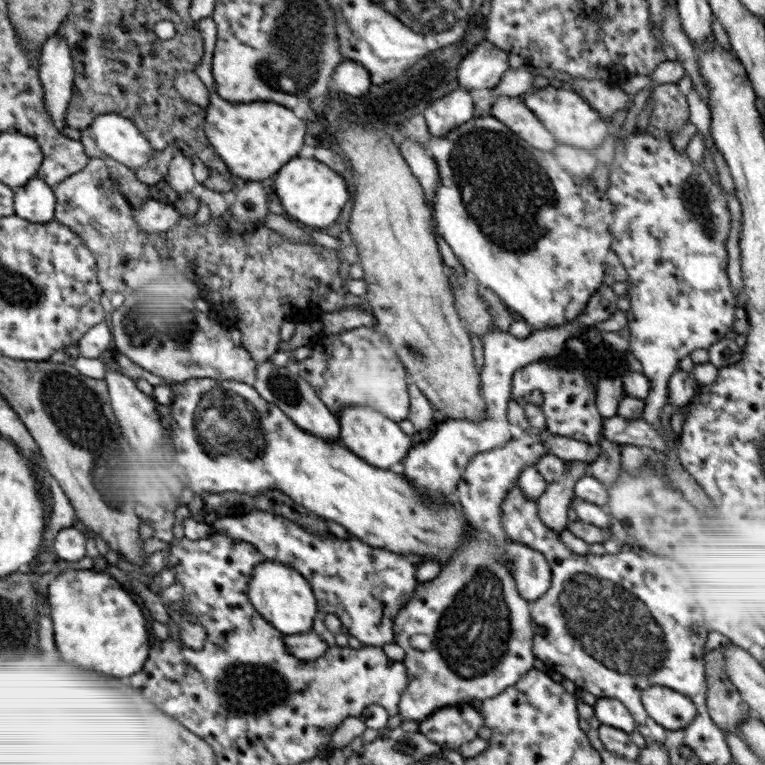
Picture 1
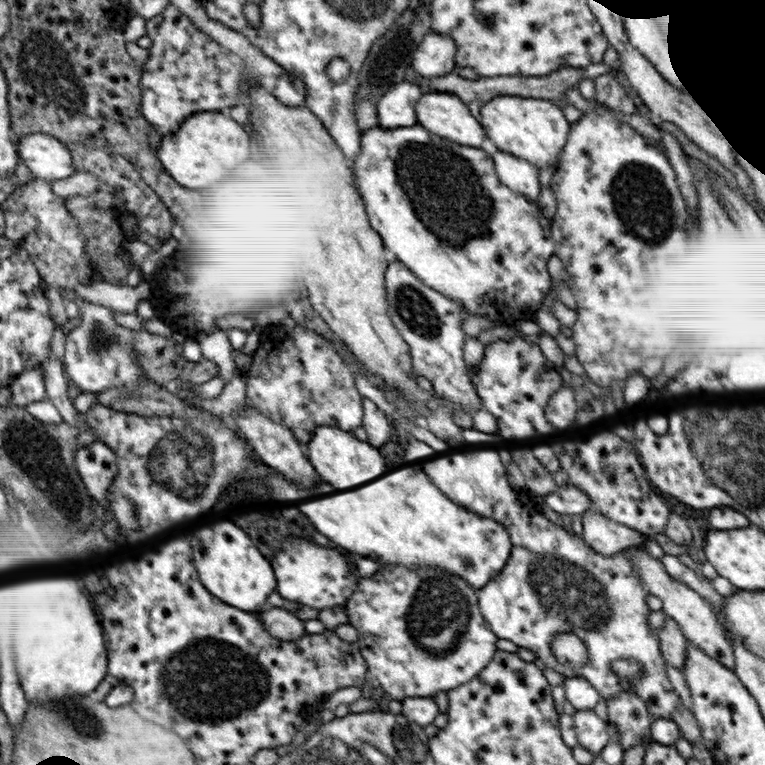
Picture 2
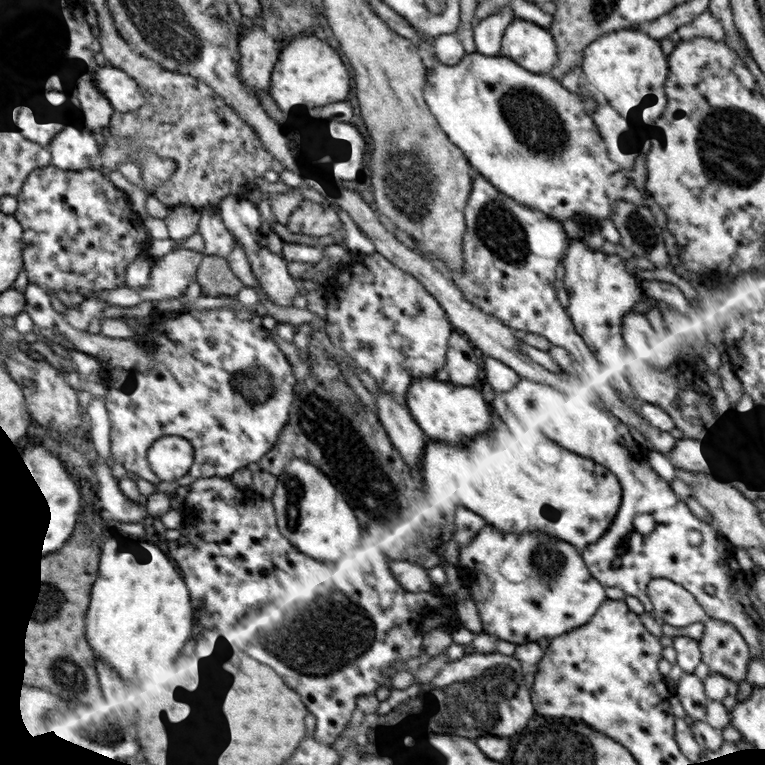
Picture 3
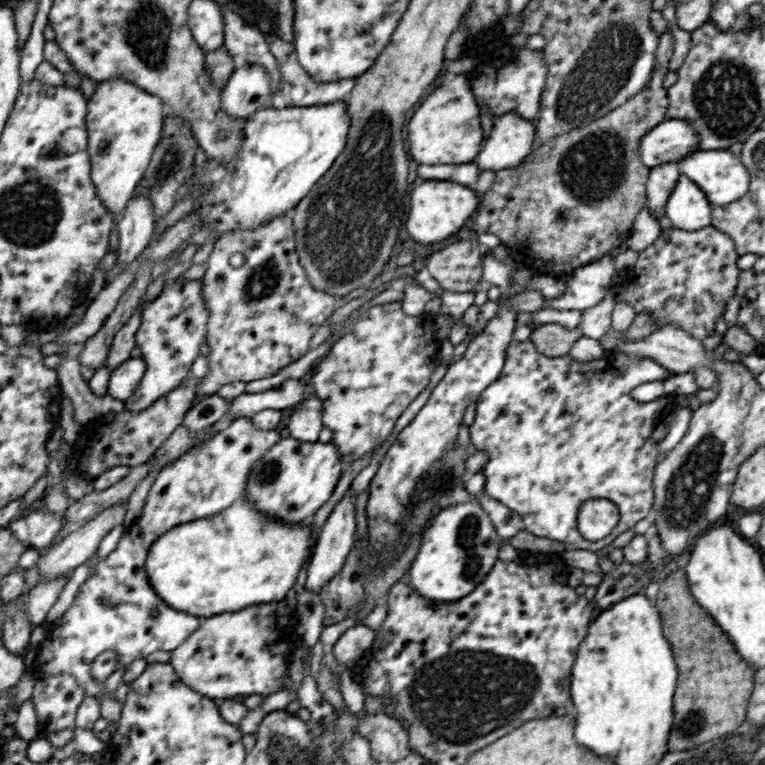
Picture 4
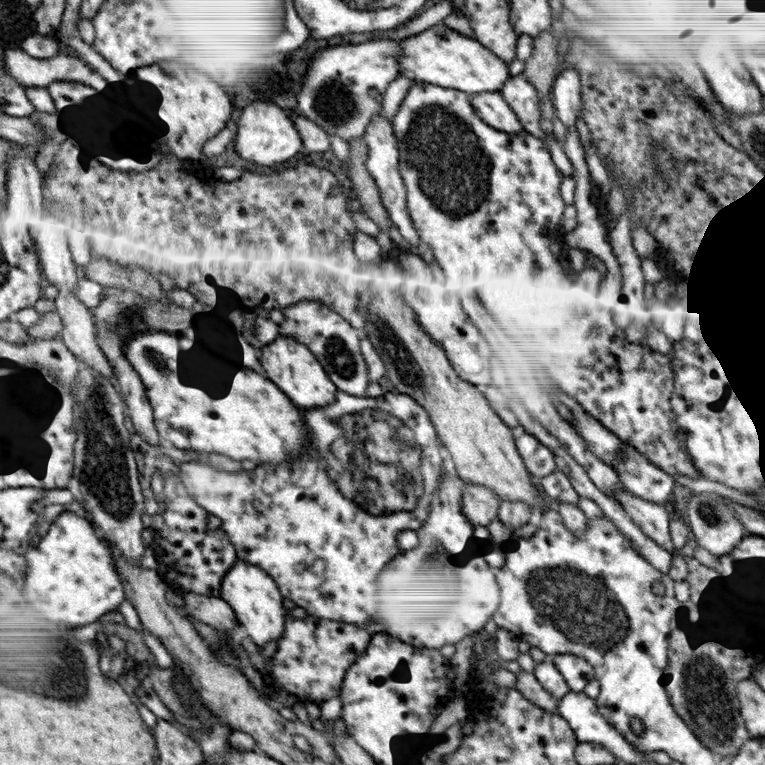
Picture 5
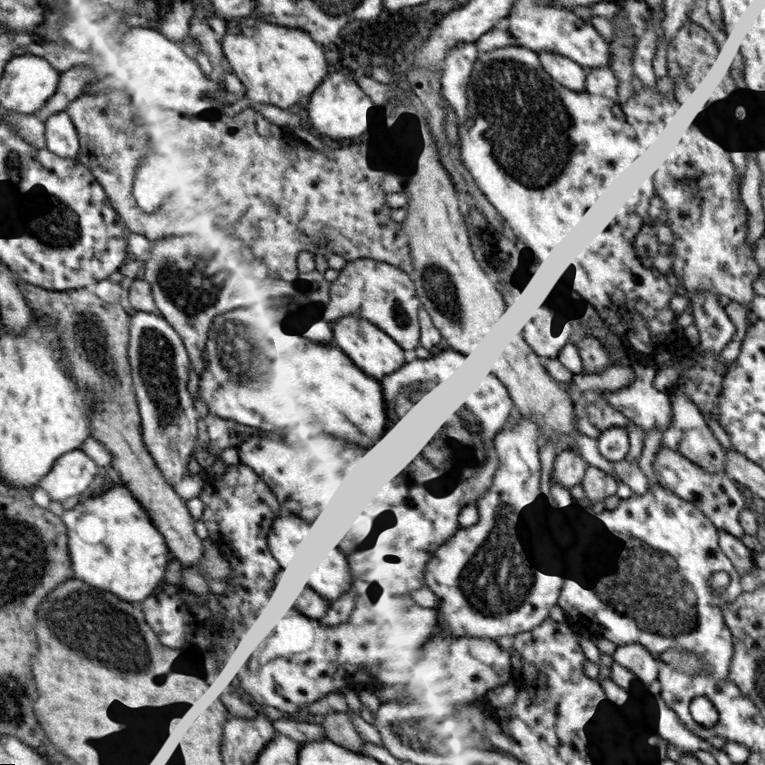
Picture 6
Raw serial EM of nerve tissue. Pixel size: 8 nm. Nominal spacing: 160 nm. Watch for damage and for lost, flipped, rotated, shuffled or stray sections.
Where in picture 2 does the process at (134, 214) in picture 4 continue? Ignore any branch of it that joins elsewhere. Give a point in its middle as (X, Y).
(514, 172)

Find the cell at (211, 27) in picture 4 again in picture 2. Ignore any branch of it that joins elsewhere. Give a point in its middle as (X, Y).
(436, 55)

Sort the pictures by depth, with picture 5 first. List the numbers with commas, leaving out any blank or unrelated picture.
5, 6, 1, 2, 3, 4

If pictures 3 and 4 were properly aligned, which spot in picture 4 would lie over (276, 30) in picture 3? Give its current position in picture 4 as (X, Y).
(485, 84)

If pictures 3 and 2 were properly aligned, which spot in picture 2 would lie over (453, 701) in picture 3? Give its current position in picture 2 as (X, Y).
(350, 754)

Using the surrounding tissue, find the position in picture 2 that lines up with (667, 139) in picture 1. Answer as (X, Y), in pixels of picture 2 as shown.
(608, 132)

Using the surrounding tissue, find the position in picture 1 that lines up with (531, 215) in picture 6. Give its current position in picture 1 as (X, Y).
(515, 283)

